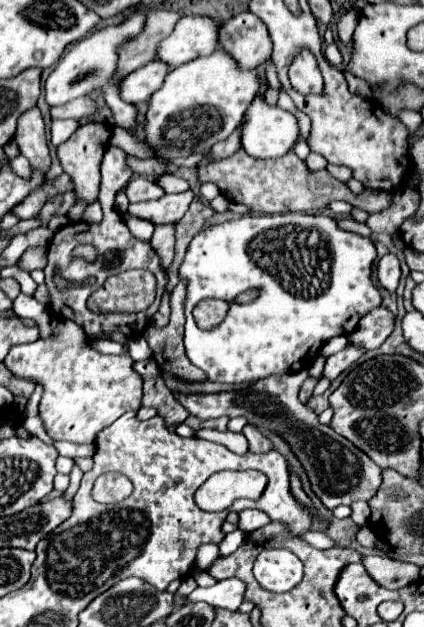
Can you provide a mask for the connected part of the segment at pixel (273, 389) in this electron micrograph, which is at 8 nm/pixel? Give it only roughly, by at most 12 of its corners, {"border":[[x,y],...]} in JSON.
{"border":[[308,371],[176,399],[242,415],[290,445],[328,509],[374,497],[382,469],[298,399]]}

